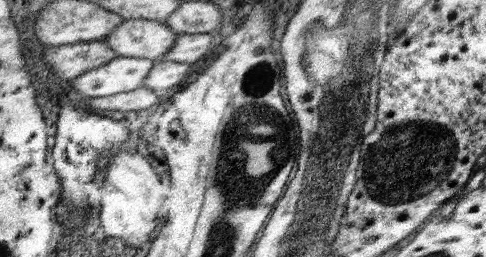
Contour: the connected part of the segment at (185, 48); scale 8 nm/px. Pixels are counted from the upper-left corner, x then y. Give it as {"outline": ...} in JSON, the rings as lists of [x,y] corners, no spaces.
{"outline":[[[177,34],[174,44],[163,57],[163,61],[193,64],[203,55],[209,53],[211,43],[215,45],[219,40],[217,34]]]}

